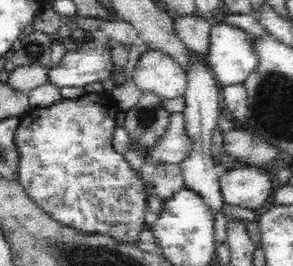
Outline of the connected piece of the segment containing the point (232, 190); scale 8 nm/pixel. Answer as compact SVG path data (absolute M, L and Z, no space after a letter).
M240 166L220 173L220 191L229 205L255 211L268 205L272 198L270 176L257 166Z

